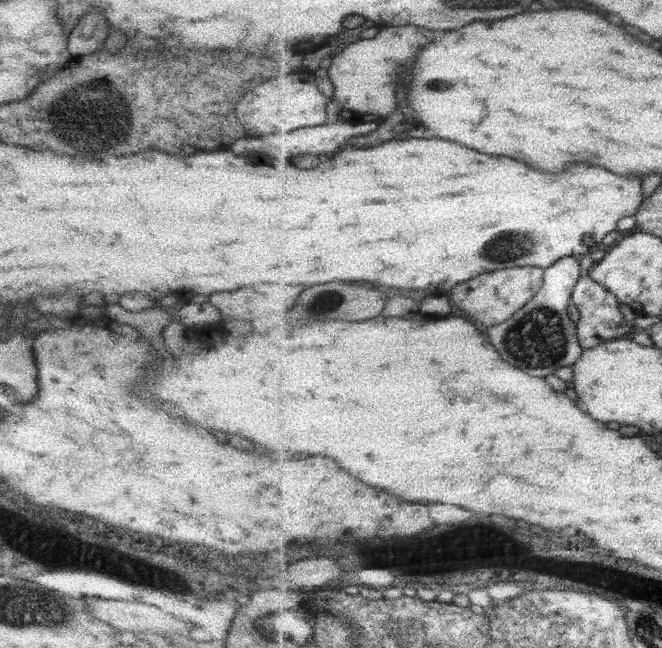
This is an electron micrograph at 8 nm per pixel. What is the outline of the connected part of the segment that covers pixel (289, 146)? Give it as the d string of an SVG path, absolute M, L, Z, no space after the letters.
M339 120L335 124L325 124L325 126L317 126L317 128L303 128L303 130L295 130L291 134L279 133L273 136L263 136L263 138L239 138L231 144L231 150L239 156L251 156L251 154L265 154L271 156L267 160L288 161L289 156L297 156L297 154L331 154L331 152L339 152L343 146L348 145L347 140L353 137L364 136L377 130L381 122L366 122L351 124Z

